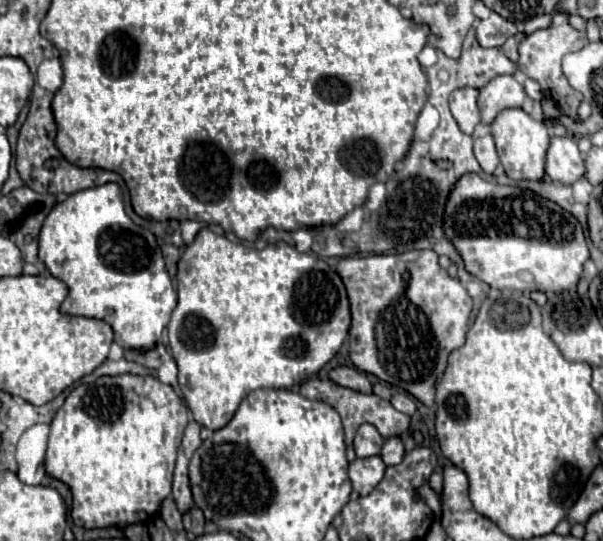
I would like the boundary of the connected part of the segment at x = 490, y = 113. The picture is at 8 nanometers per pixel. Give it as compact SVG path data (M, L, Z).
M499 75L479 89L481 123L491 125L493 119L509 107L521 107L527 99L523 85L513 75Z

